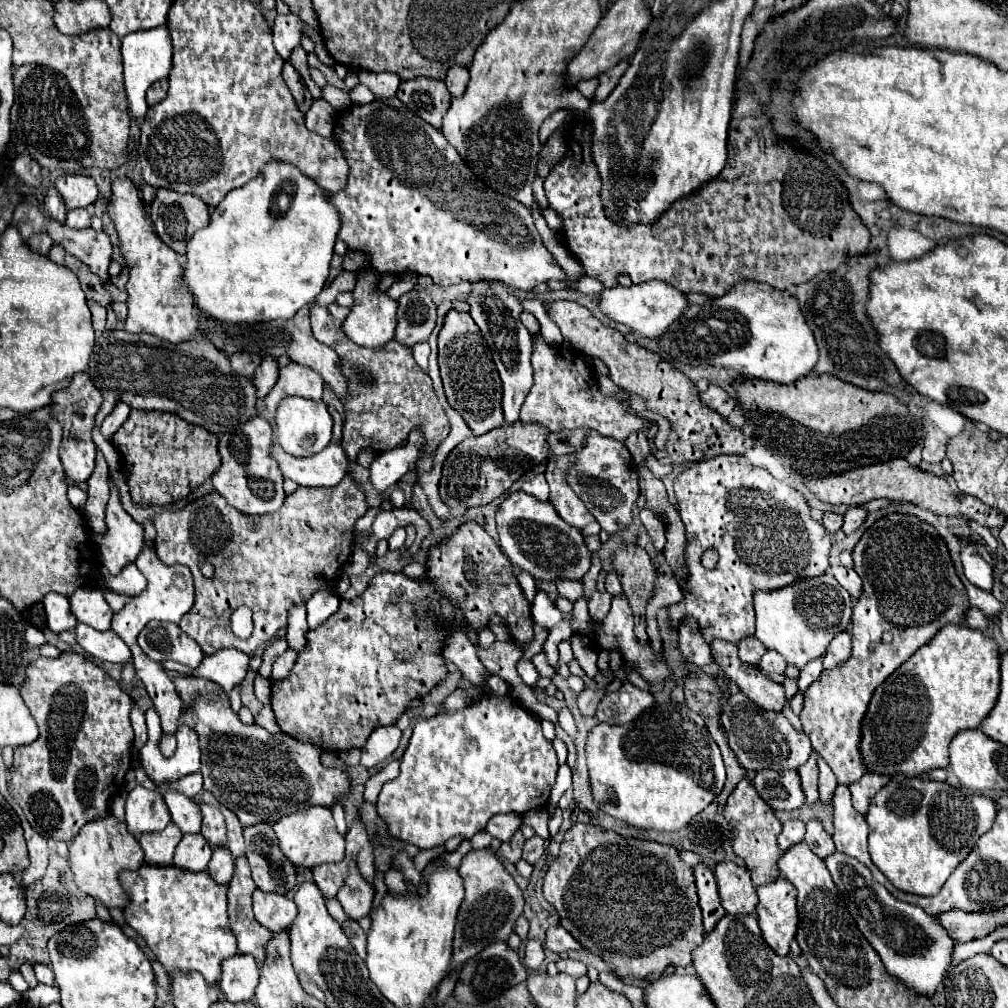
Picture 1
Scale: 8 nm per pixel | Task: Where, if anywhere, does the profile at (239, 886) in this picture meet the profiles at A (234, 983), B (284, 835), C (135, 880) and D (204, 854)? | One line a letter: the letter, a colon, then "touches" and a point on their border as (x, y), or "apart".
A: touches (252, 956)
B: apart
C: touches (229, 922)
D: apart

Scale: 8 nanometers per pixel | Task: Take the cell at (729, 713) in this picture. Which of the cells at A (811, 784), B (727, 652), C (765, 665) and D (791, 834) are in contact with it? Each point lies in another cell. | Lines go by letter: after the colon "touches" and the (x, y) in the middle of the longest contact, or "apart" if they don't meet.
A: touches (806, 760)
B: touches (758, 705)
C: apart
D: apart

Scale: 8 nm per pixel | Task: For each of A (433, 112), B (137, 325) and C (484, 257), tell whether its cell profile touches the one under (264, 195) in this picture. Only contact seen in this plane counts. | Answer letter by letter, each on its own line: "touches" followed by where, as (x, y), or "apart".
A: apart
B: touches (186, 289)
C: touches (338, 214)

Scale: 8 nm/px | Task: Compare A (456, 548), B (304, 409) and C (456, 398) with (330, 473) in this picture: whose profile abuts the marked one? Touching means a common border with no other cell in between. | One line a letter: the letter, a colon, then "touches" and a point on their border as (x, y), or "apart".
A: apart
B: touches (297, 456)
C: apart

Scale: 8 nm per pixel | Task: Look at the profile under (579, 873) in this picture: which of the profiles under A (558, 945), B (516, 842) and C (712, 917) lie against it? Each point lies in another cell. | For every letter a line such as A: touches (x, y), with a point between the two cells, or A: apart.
A: touches (571, 934)
B: apart
C: touches (698, 900)

